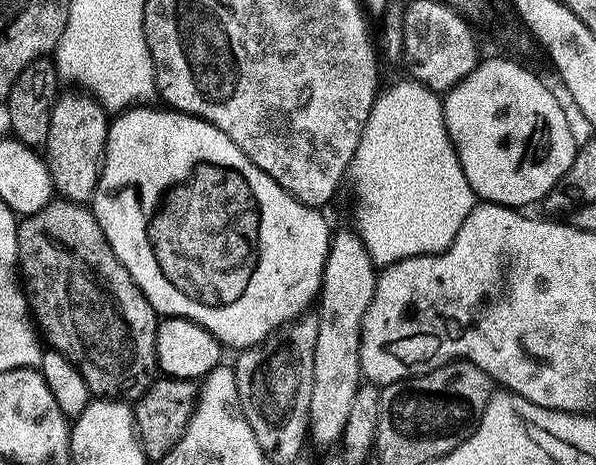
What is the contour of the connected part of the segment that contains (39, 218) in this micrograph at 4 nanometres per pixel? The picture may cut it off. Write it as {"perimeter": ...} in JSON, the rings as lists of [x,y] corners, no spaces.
{"perimeter":[[[58,197],[46,204],[46,206],[34,214],[26,214],[17,223],[17,265],[19,267],[20,277],[23,279],[23,289],[25,297],[29,303],[31,317],[39,331],[40,337],[48,345],[65,354],[73,362],[86,381],[90,395],[96,396],[101,400],[136,400],[141,398],[147,392],[147,388],[158,377],[159,367],[157,365],[157,323],[159,315],[154,310],[153,305],[143,296],[141,289],[135,284],[131,272],[115,256],[111,244],[107,244],[107,236],[101,227],[101,218],[93,215],[89,211],[88,205],[80,202],[69,202],[67,199]]]}

